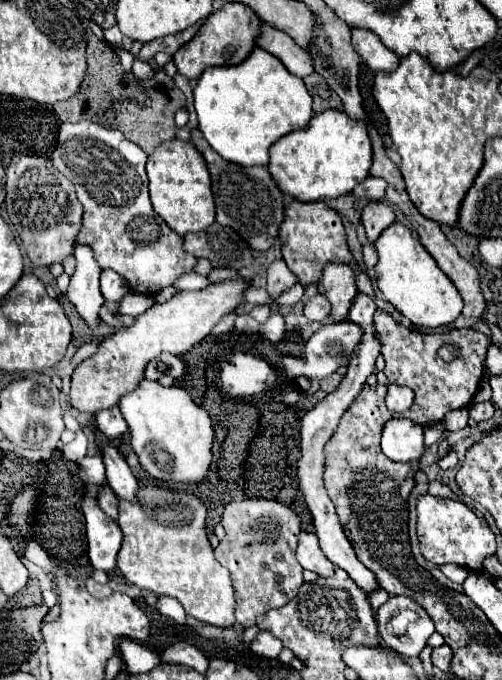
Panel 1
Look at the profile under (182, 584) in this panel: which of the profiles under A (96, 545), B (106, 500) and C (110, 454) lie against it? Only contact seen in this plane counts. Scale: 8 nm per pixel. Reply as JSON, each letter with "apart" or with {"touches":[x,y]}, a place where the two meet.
{"A":{"touches":[120,545]},"B":{"touches":[118,508]},"C":{"touches":[130,499]}}

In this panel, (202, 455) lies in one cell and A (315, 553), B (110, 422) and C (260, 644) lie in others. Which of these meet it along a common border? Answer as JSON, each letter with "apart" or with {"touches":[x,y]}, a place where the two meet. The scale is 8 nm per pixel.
{"A":"apart","B":{"touches":[123,417]},"C":"apart"}

